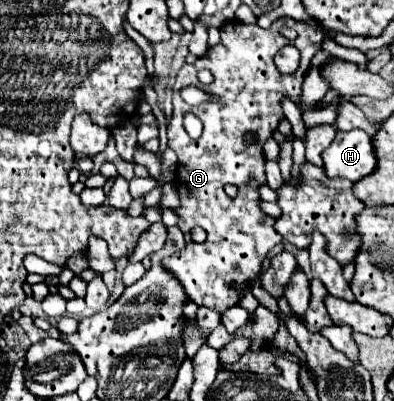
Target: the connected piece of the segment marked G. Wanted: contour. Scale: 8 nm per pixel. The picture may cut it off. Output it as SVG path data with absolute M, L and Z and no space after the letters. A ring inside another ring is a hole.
M278 19L270 29L230 21L220 27L220 33L220 43L204 57L200 57L194 65L186 63L178 71L174 85L174 115L168 125L168 147L172 147L178 155L174 187L182 203L176 213L180 215L178 227L186 237L186 249L164 259L164 267L176 275L186 295L194 303L212 307L216 311L224 311L238 303L240 295L230 289L228 283L234 281L242 289L244 285L254 281L260 275L262 261L268 251L282 241L280 233L276 233L276 229L272 227L274 219L264 215L258 207L258 187L266 181L266 159L262 145L272 135L278 121L284 117L280 99L290 97L292 101L298 101L300 85L310 67L310 59L320 49L320 43L324 39L318 29L312 29L294 19ZM280 27L296 29L298 37L294 41L286 39L280 33ZM284 45L294 45L300 51L300 67L292 75L282 75L272 61L278 49L282 49ZM200 69L210 69L210 73L214 75L214 81L210 85L202 85L198 81L196 73ZM186 85L194 85L222 97L222 103L216 103L216 113L212 113L214 103L190 107L190 113L194 113L204 125L204 133L198 141L190 139L182 125L186 103L180 97L180 89L184 89ZM248 135L252 135L256 143L248 143ZM226 183L238 187L238 195L234 199L224 193ZM196 225L200 225L207 233L207 239L203 243L194 243L190 237L190 231Z

